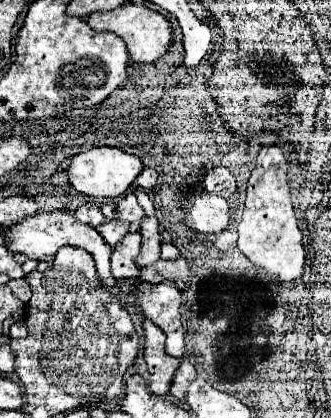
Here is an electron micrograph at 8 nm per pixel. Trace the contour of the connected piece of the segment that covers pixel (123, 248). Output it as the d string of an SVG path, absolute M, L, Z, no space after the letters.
M127 233L111 253L111 275L115 279L129 279L139 277L139 267L135 265L135 257L139 253L141 237L139 233Z

